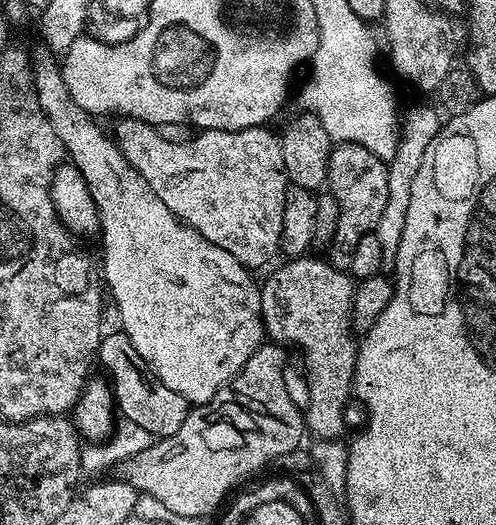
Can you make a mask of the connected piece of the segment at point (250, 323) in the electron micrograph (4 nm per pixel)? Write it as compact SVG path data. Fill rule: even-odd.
M37 46L35 49L33 47L30 55L32 57L34 90L38 94L38 106L42 106L42 110L46 114L46 122L50 122L54 134L58 134L58 138L64 144L67 159L82 174L100 215L98 240L104 243L105 281L103 280L103 283L106 285L106 292L110 300L110 295L112 295L112 300L116 303L116 312L120 315L119 327L128 335L130 342L134 342L134 350L138 350L142 362L146 362L146 366L158 377L162 382L162 386L170 386L170 390L174 390L174 394L182 394L182 398L186 398L189 405L195 406L210 402L210 398L214 398L214 394L218 394L220 387L227 384L232 377L237 376L242 370L242 366L246 366L248 359L255 354L256 349L265 343L264 319L260 313L260 284L257 281L252 281L253 273L240 264L238 258L234 258L234 254L226 254L226 250L222 250L222 246L214 246L214 242L202 238L202 234L198 234L198 230L194 230L189 224L184 224L170 210L166 210L166 202L162 202L162 198L158 198L158 194L154 194L154 190L150 190L146 178L142 178L142 174L138 174L138 170L134 170L134 166L130 166L130 162L126 162L126 158L115 139L109 133L107 136L96 125L99 124L97 117L90 115L86 110L82 110L82 106L78 106L78 102L74 102L74 98L70 98L70 90L66 86L66 78L61 65L49 48Z

